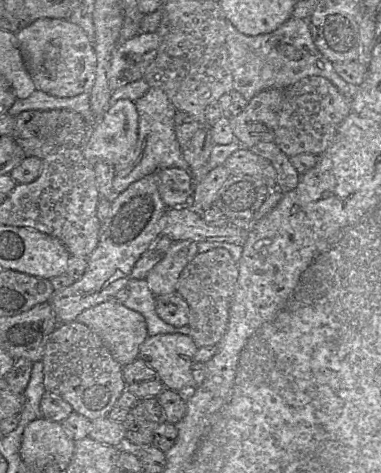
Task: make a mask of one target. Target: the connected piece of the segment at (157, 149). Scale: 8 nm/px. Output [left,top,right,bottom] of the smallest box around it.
[109,78,189,195]

